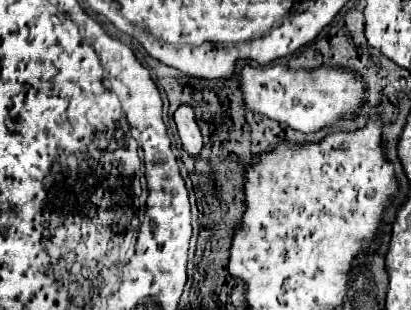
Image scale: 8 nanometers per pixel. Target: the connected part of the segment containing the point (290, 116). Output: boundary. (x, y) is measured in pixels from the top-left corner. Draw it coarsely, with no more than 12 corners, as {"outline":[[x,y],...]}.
{"outline":[[239,70],[249,110],[315,132],[351,118],[351,70]]}

